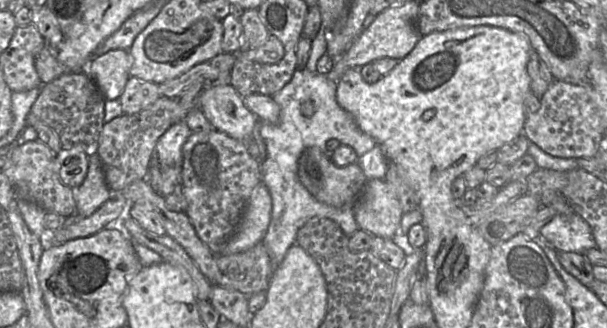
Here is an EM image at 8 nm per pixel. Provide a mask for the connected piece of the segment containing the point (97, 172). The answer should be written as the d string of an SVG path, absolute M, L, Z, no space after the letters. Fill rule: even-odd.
M97 154L89 156L87 175L80 186L74 189L76 214L79 217L91 216L112 192L110 191L101 160Z

